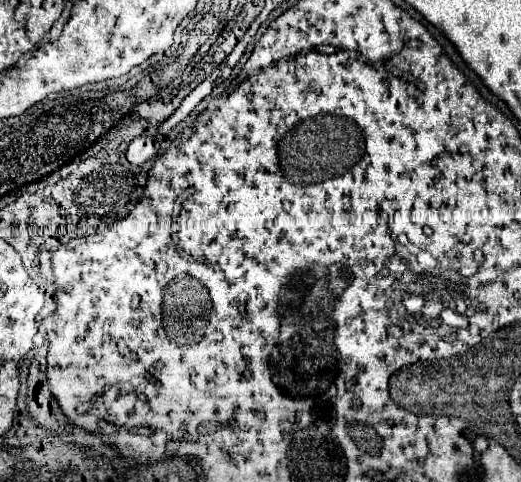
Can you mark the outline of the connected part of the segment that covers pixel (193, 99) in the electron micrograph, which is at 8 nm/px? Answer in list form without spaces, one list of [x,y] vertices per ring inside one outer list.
[[[208,78],[208,80],[204,80],[202,84],[198,84],[184,100],[182,100],[182,104],[180,104],[180,108],[168,118],[168,120],[164,120],[160,126],[158,126],[158,134],[168,134],[176,124],[180,124],[210,92],[212,92],[212,88],[214,88],[214,82],[210,82],[212,78]]]

